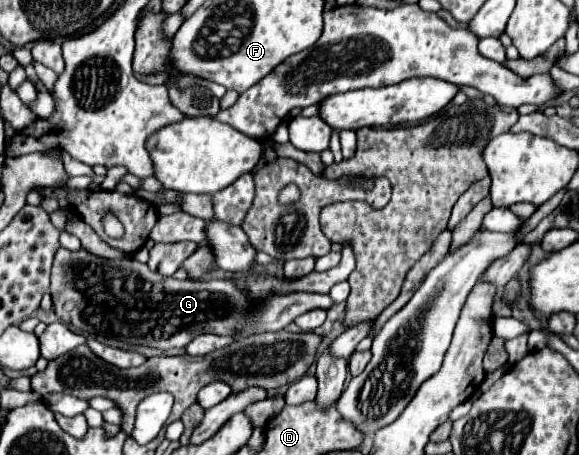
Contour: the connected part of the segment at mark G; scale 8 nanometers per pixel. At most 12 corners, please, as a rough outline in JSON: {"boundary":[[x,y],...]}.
{"boundary":[[59,248],[57,318],[129,346],[281,330],[327,294],[257,302]]}

